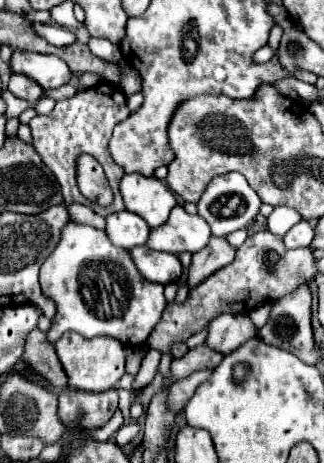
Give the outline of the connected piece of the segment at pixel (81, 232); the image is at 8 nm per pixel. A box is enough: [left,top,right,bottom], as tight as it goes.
[40,222,166,346]

